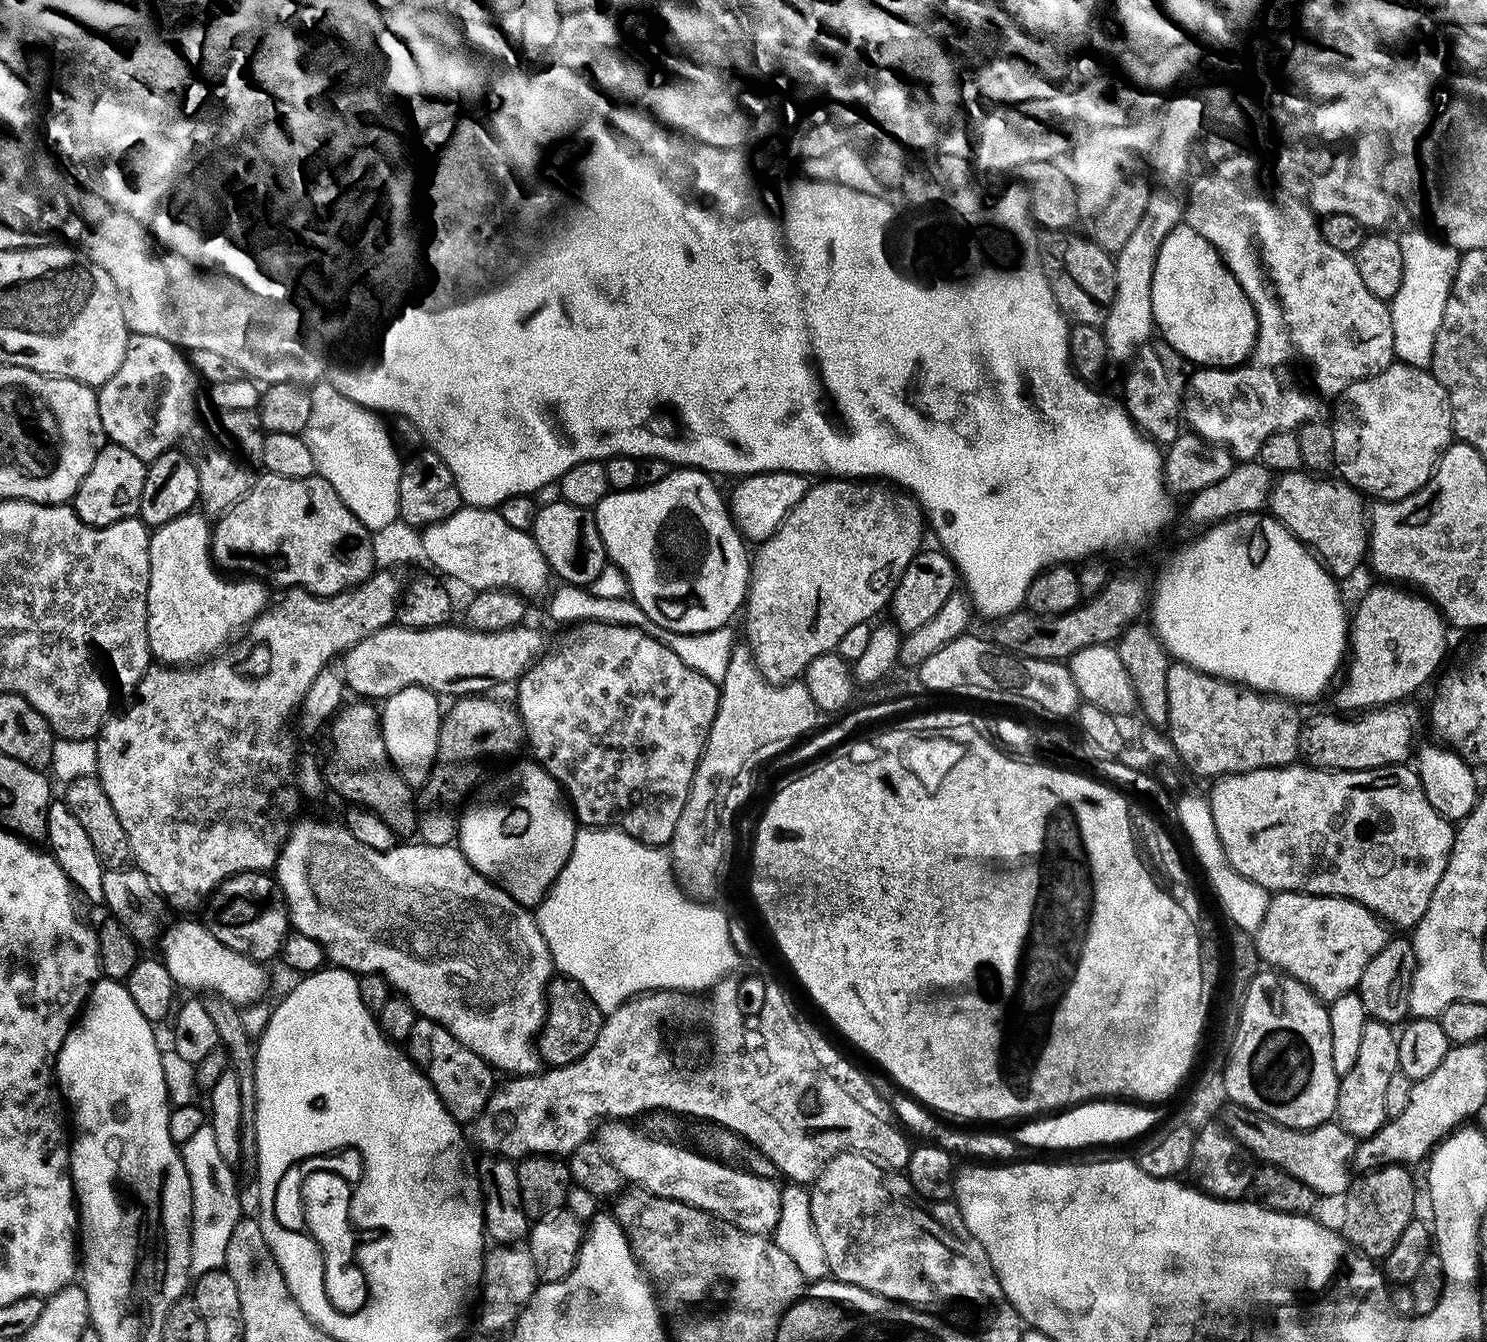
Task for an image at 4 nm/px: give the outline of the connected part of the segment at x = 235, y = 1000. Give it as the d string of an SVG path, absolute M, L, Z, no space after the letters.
M199 919L180 920L165 934L162 959L170 970L172 981L181 989L205 988L208 992L217 992L232 1004L252 1004L262 999L268 988L268 972L264 969L267 967L218 942Z

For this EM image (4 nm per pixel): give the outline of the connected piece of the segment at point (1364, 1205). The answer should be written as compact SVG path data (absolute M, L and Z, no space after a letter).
M1373 1170L1361 1175L1344 1193L1342 1235L1357 1252L1373 1261L1383 1261L1394 1250L1402 1230L1410 1226L1416 1212L1416 1180L1408 1170Z

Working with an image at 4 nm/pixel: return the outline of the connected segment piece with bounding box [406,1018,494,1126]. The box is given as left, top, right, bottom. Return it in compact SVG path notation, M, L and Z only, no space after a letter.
M413 1019L406 1039L406 1051L416 1069L434 1086L438 1098L446 1106L449 1114L461 1126L471 1125L488 1105L494 1087L492 1068L485 1057L474 1054L470 1046L462 1046L446 1026L433 1020Z

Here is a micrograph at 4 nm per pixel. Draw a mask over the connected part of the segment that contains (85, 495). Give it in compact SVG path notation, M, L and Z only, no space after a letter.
M113 438L104 447L102 454L98 454L98 458L94 458L94 462L90 462L82 474L78 474L74 486L70 486L66 507L72 517L86 526L102 526L102 522L125 519L132 495L138 486L138 478L144 473L145 463L145 457L128 442Z

